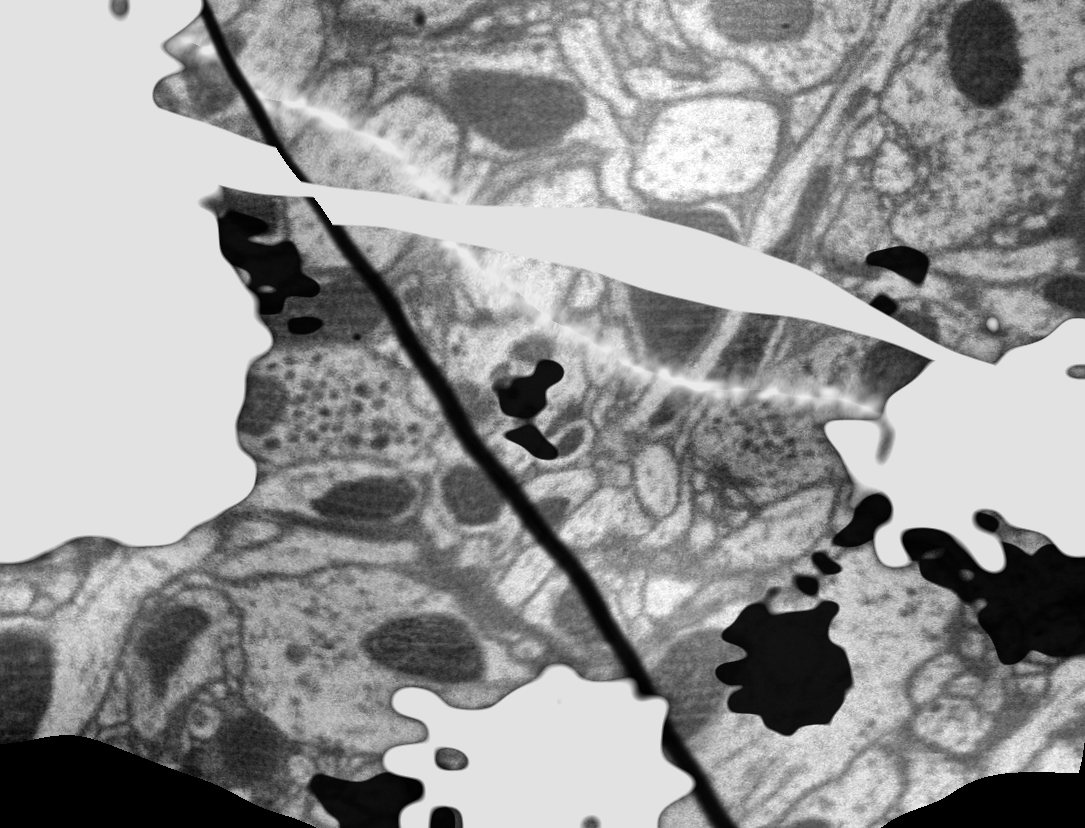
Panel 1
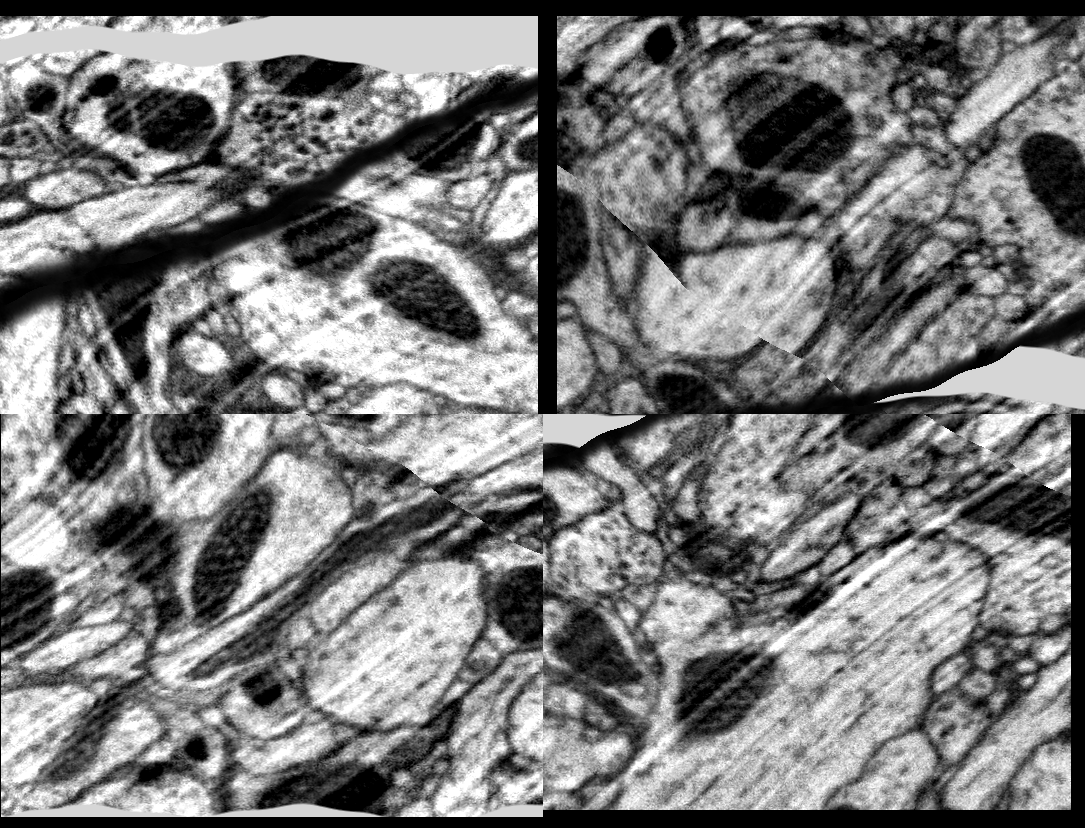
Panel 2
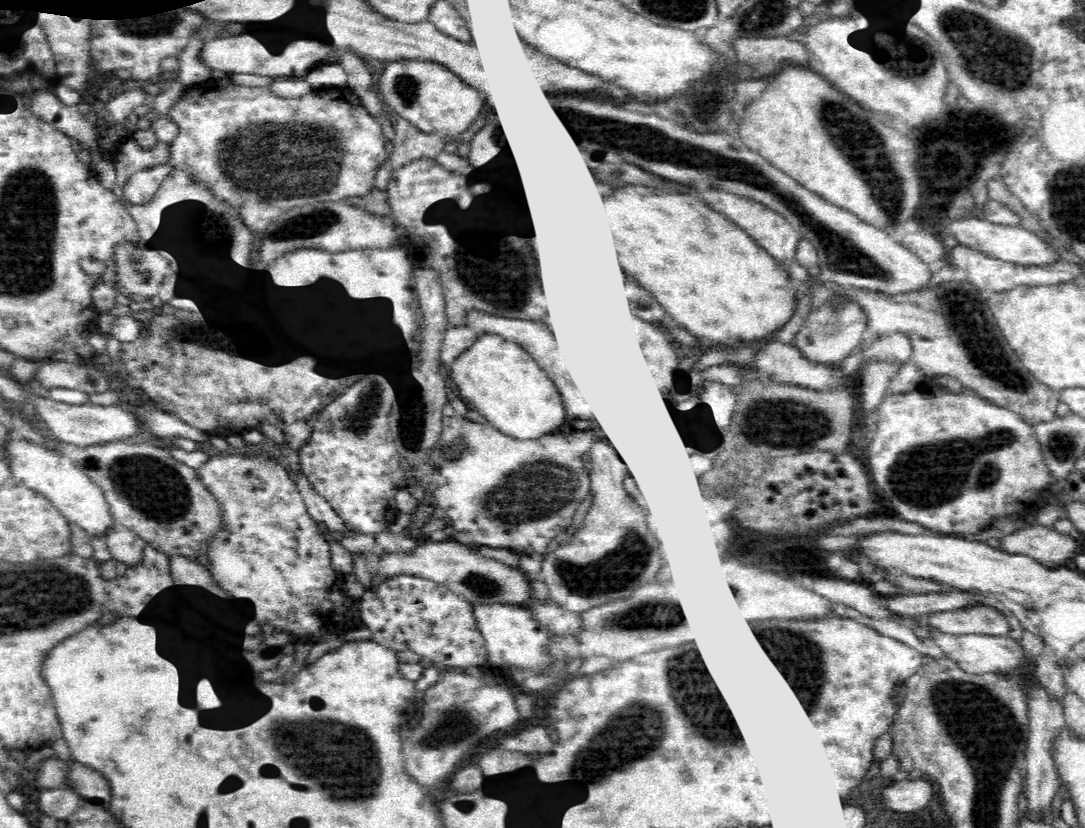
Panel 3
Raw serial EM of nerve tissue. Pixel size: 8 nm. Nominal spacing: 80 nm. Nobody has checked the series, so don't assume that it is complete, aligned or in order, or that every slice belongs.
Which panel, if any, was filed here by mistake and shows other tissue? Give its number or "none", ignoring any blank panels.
none

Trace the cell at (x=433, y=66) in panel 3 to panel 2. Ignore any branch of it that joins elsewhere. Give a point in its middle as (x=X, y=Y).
(x=633, y=57)

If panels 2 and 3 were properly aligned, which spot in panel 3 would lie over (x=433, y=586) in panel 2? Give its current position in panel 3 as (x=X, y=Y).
(x=669, y=222)

